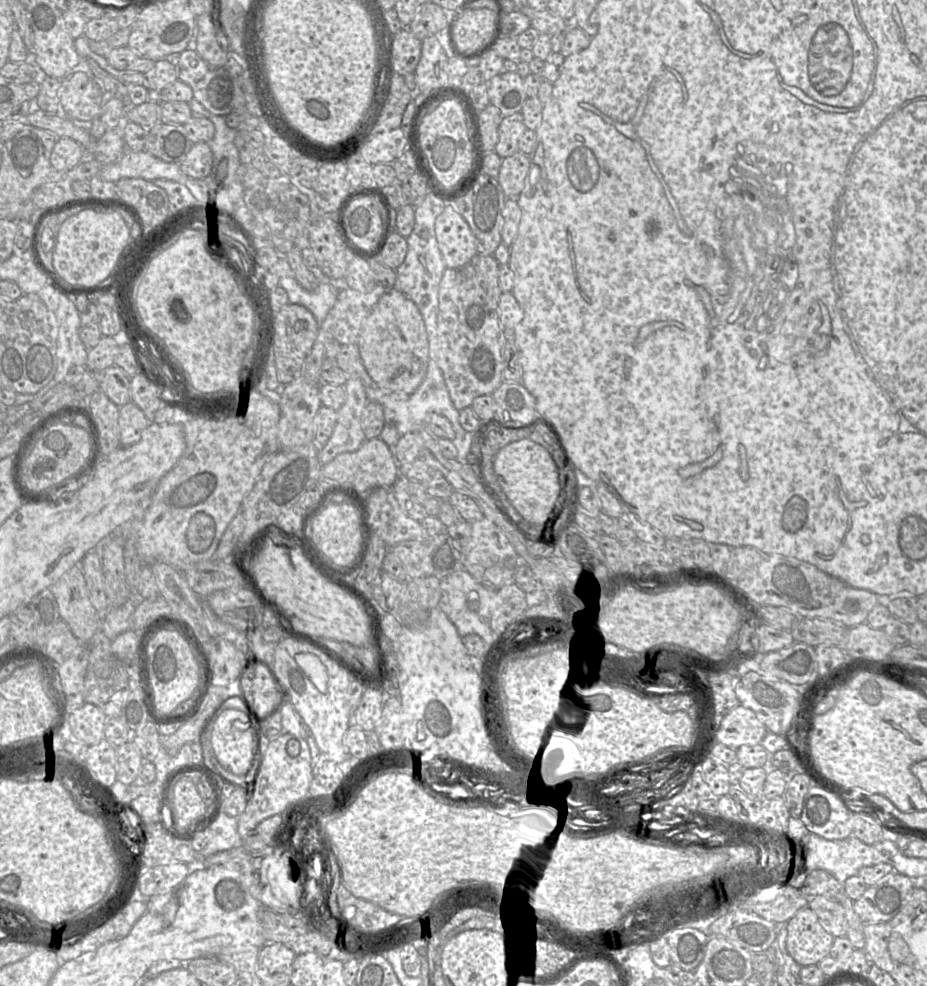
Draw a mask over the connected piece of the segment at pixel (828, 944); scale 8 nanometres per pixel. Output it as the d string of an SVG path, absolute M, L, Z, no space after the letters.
M808 906L786 924L786 950L801 967L817 965L830 955L834 937Z

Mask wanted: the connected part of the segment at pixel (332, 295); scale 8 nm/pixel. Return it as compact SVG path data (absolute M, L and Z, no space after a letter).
M287 258L279 260L279 286L288 294L289 303L306 307L321 324L336 303L340 291L348 289L344 278L331 279L328 284L319 284L317 290L309 292L298 282Z

